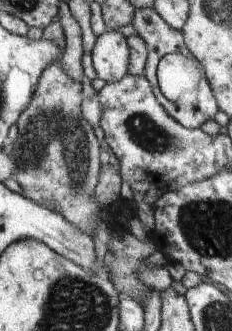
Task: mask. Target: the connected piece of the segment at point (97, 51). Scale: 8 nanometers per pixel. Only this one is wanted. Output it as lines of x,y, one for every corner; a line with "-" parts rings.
117,30
98,35
91,58
97,76
106,84
123,80
123,77
129,75
129,43

